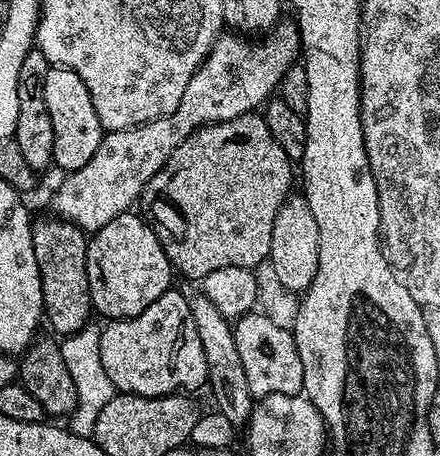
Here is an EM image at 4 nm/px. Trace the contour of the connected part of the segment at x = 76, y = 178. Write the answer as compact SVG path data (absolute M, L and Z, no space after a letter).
M291 22L283 23L276 23L270 29L272 32L266 33L264 44L250 44L247 41L250 39L235 34L220 35L207 53L207 59L200 64L193 78L189 78L189 86L185 86L177 110L136 128L104 131L101 146L97 146L93 158L89 158L81 170L62 177L63 181L51 200L51 208L55 211L52 213L58 219L82 228L84 233L95 232L105 226L105 222L128 211L134 200L136 203L149 178L161 171L173 150L177 150L177 146L181 146L181 142L197 129L204 124L216 124L243 116L246 112L255 112L278 89L283 75L301 56L298 27Z

